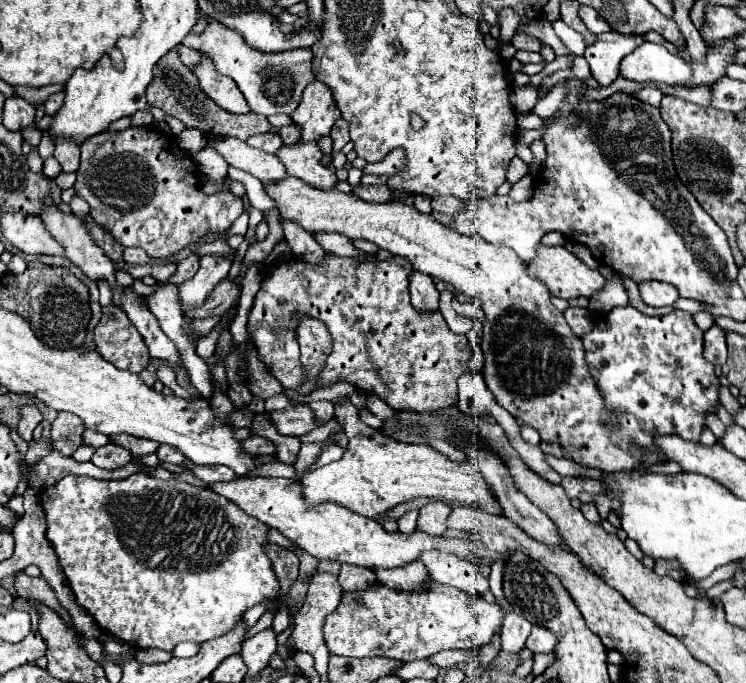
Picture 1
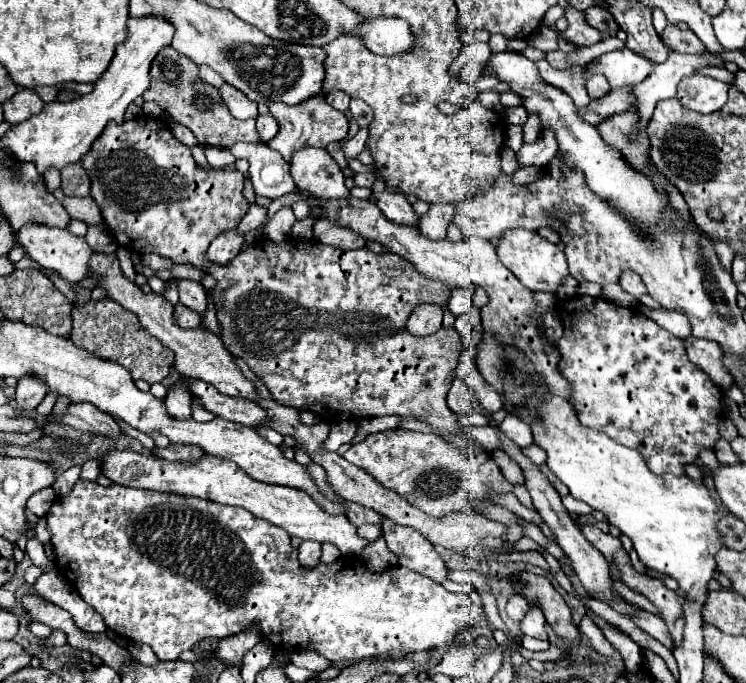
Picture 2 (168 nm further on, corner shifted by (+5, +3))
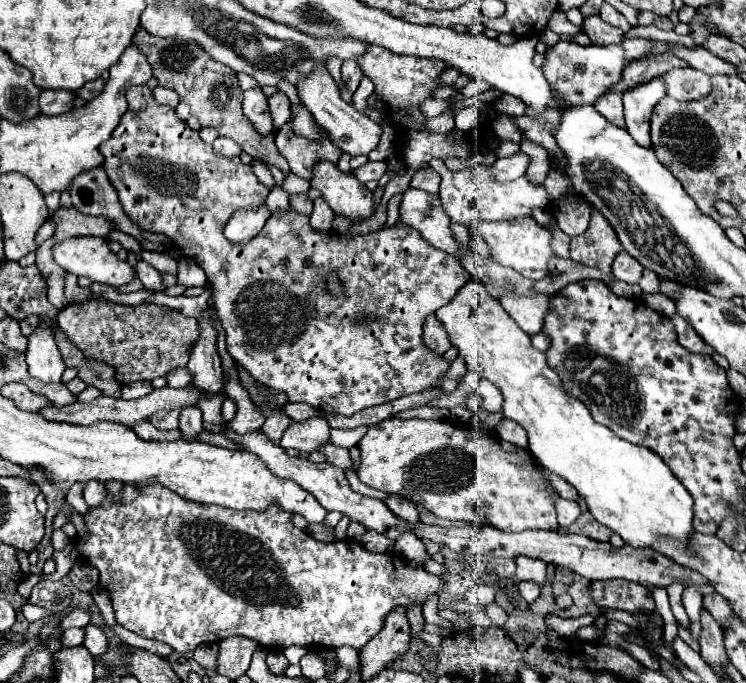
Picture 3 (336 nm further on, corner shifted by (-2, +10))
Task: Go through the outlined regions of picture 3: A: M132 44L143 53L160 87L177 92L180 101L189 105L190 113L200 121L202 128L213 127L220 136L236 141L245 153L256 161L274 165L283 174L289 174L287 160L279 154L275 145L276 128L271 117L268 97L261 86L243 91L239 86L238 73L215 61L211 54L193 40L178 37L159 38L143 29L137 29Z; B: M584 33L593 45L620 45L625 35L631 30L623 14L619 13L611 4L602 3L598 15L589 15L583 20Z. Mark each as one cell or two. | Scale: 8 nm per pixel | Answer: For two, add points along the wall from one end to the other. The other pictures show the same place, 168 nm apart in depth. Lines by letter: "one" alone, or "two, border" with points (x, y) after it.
A: two, border (244, 92), (241, 109), (254, 130), (260, 136), (275, 134)
B: two, border (598, 15), (607, 23), (621, 28), (626, 33)

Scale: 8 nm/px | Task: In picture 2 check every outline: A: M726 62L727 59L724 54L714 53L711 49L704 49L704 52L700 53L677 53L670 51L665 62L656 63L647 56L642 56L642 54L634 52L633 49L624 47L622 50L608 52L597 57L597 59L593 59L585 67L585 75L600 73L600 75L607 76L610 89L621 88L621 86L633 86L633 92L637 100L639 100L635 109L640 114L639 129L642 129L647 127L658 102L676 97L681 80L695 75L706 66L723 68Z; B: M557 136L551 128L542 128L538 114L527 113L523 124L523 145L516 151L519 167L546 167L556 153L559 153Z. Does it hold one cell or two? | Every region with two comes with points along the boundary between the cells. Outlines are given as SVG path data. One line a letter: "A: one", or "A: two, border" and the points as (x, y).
A: two, border (657, 63), (643, 80), (633, 86)
B: two, border (543, 128), (534, 140), (523, 143)

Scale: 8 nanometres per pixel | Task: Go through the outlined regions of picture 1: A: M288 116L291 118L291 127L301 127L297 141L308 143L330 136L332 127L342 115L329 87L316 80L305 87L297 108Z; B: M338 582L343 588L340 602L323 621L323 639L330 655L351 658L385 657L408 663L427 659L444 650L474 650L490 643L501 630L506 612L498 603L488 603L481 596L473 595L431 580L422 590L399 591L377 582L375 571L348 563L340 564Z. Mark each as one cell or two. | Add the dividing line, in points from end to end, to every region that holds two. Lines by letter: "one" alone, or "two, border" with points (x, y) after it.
A: one
B: two, border (378, 582), (365, 589), (344, 591)

